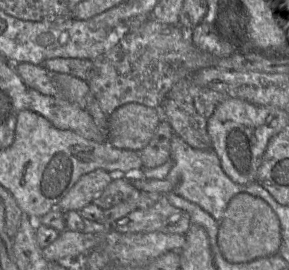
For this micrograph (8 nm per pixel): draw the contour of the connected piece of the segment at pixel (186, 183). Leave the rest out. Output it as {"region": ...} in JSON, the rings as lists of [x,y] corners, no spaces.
{"region":[[[175,133],[171,137],[171,150],[169,160],[172,163],[172,168],[168,171],[166,177],[168,176],[170,180],[176,181],[177,185],[174,187],[173,192],[191,202],[198,204],[218,222],[222,219],[223,214],[231,199],[240,193],[248,192],[247,194],[265,200],[259,194],[251,194],[251,192],[248,191],[248,184],[240,185],[235,183],[222,169],[220,160],[213,150],[193,148]]]}

